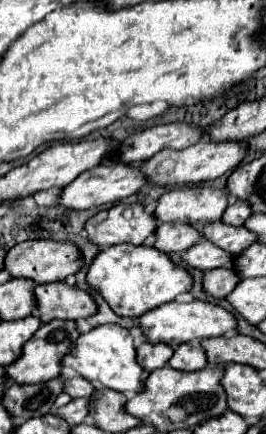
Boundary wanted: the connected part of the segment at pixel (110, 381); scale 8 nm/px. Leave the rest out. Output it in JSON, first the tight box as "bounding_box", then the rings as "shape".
{"bounding_box":[63,325,145,393],"shape":[[[101,325],[85,335],[79,335],[79,339],[75,339],[73,351],[63,359],[63,365],[73,367],[91,383],[99,383],[121,393],[141,393],[145,389],[145,371],[137,363],[133,337],[129,329],[121,325]]]}

